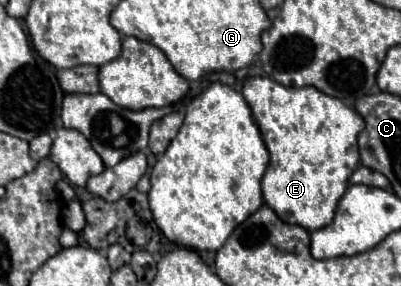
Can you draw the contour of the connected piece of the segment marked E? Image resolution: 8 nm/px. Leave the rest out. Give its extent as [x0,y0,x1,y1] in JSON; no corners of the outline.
[242,77,364,231]

